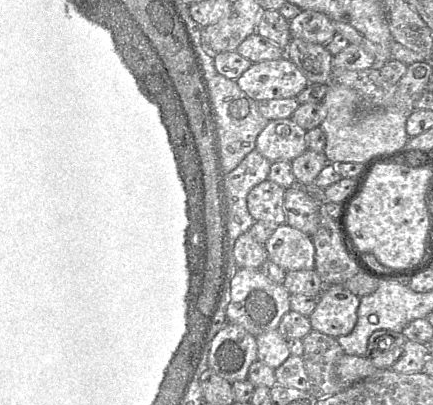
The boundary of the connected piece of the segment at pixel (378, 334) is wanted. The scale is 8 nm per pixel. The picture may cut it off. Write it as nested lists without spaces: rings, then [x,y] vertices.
[[[376,330],[368,339],[365,356],[377,369],[390,368],[401,356],[406,341],[402,332]]]

